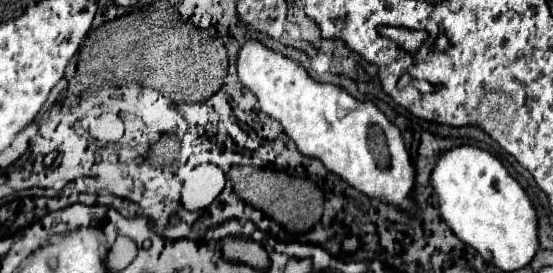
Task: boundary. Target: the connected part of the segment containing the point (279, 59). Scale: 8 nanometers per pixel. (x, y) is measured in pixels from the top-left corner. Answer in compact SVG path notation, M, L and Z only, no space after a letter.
M253 39L245 41L239 51L237 77L253 91L261 111L283 125L303 155L321 159L329 171L369 197L385 199L409 213L415 209L409 201L415 167L405 151L401 131L371 101L357 101L341 85L313 81L301 63Z

